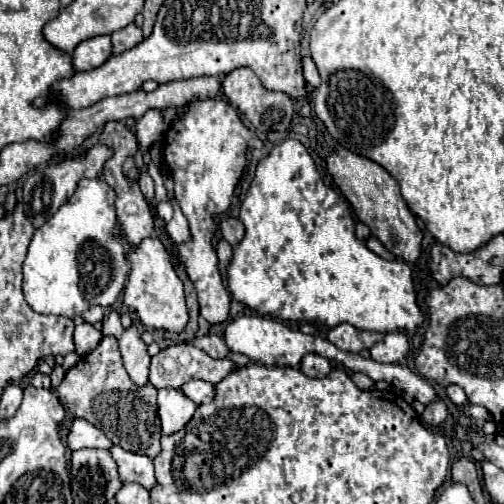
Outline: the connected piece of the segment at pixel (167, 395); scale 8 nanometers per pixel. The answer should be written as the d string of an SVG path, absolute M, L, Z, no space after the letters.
M161 389L157 407L163 435L173 435L183 429L197 411L197 405L181 389Z

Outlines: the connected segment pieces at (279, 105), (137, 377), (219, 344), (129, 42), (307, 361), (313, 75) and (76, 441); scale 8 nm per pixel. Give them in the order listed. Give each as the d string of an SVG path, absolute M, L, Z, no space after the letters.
M241 67L241 69L235 69L231 71L229 75L225 75L225 79L221 81L221 87L223 87L223 93L227 97L227 101L231 105L235 105L239 109L241 115L245 115L253 127L257 131L263 131L263 133L269 133L269 131L285 131L291 123L291 117L293 117L293 99L281 91L269 91L261 85L261 81L257 79L257 75L247 69L247 67Z
M131 325L129 329L123 331L119 339L119 351L131 381L135 385L145 385L149 381L151 355L147 351L147 345L141 337L141 329L137 325Z
M217 335L195 337L195 339L191 341L191 345L197 347L197 349L201 349L201 351L205 351L205 353L211 355L213 359L223 359L223 357L227 357L227 353L229 353L225 341L223 341L221 337L217 337Z
M129 23L127 27L111 33L111 43L113 43L113 55L123 53L125 49L131 49L133 45L143 41L143 33L135 23Z
M309 353L301 361L301 373L311 379L323 379L329 375L329 371L331 371L331 363L325 357L317 357L317 355Z
M306 58L302 61L303 75L306 83L313 88L317 88L321 84L321 77L317 67L311 58Z
M75 419L69 435L67 435L67 445L71 451L77 449L111 449L113 443L101 433L97 427L87 423L85 419Z

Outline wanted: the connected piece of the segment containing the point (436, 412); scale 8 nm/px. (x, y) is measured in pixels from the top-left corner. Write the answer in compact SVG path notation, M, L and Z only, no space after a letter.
M437 399L437 401L433 401L433 405L425 407L425 411L421 413L421 421L429 427L439 427L447 415L449 415L447 405L441 399Z

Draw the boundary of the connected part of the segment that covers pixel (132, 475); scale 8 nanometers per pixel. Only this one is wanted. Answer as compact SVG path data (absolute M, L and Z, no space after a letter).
M113 447L109 453L117 461L119 477L125 483L139 483L147 491L155 489L157 477L155 477L155 471L153 471L153 461L147 455L131 453L131 451L125 451L121 447Z

